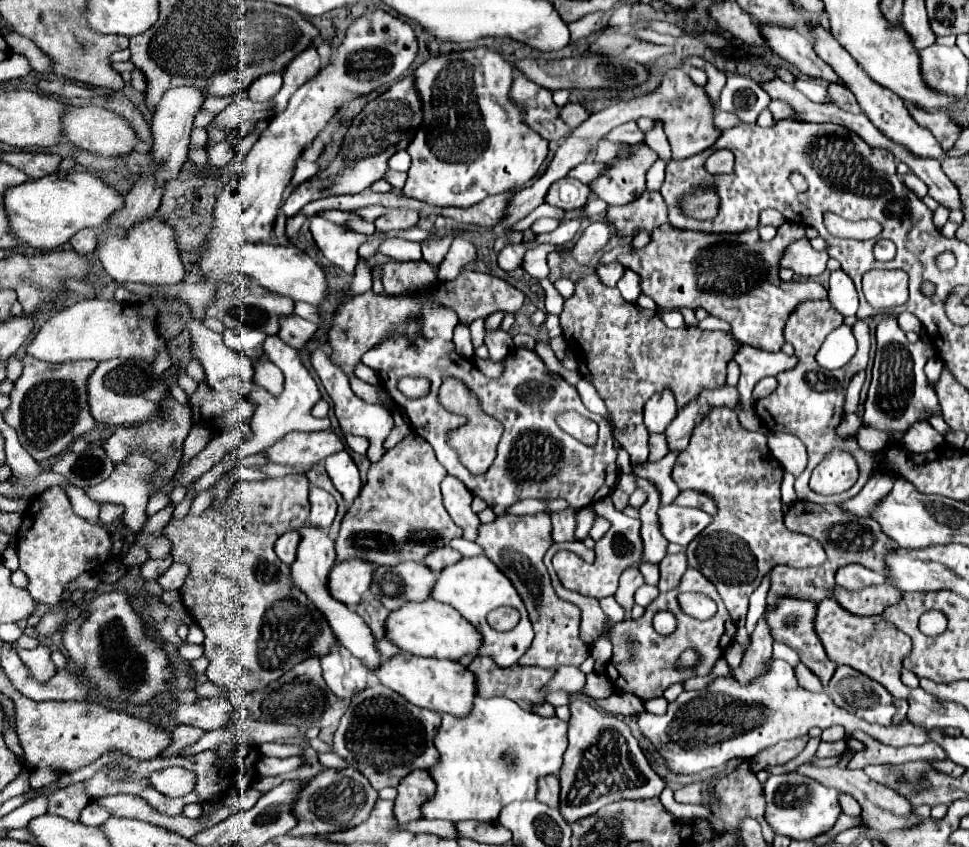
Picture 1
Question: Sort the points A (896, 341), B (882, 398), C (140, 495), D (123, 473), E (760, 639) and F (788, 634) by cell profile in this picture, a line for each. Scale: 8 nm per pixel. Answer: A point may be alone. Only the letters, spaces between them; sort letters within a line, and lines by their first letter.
A B
C D
E
F

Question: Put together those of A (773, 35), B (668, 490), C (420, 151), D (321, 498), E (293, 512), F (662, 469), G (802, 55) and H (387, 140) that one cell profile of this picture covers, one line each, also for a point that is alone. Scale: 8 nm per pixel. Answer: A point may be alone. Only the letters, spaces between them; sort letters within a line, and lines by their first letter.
A G
B F
C
D
E
H

